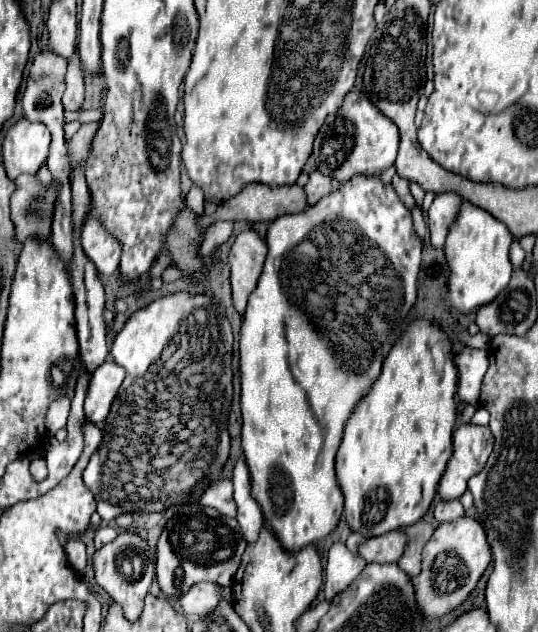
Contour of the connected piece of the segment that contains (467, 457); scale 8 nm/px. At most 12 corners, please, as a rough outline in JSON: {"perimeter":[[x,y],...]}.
{"perimeter":[[462,423],[454,431],[438,495],[460,499],[468,479],[486,465],[490,427]]}

